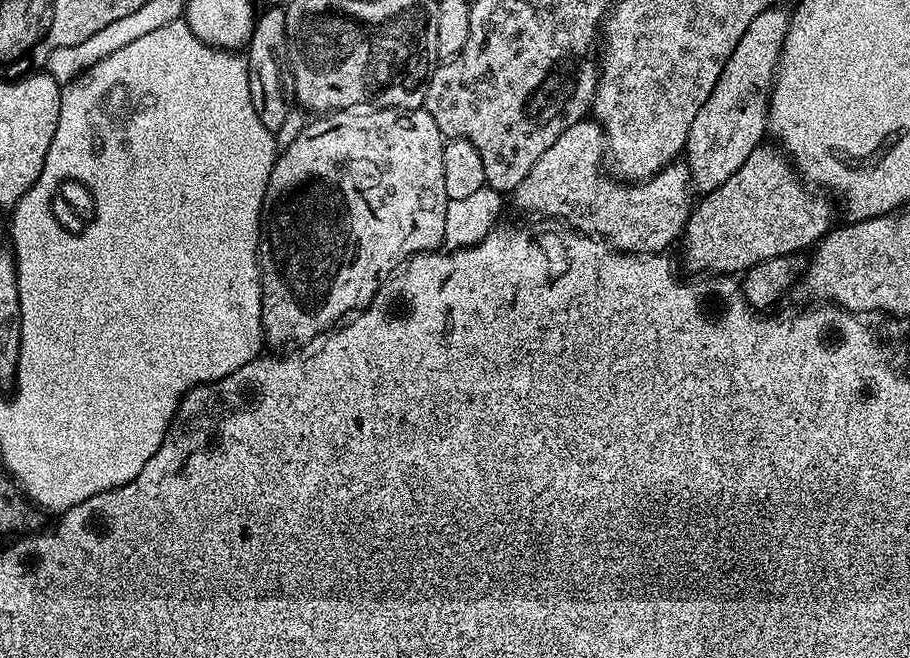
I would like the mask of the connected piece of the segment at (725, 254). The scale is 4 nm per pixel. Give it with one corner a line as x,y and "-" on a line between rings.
755,148
750,158
746,158
743,166
726,182
722,182
722,186
703,193
695,201
682,233
684,256
692,269
724,272
720,274
742,274
750,266
765,261
766,258
793,255
813,247
833,227
829,197
809,187
792,167
789,157
783,151
772,148

